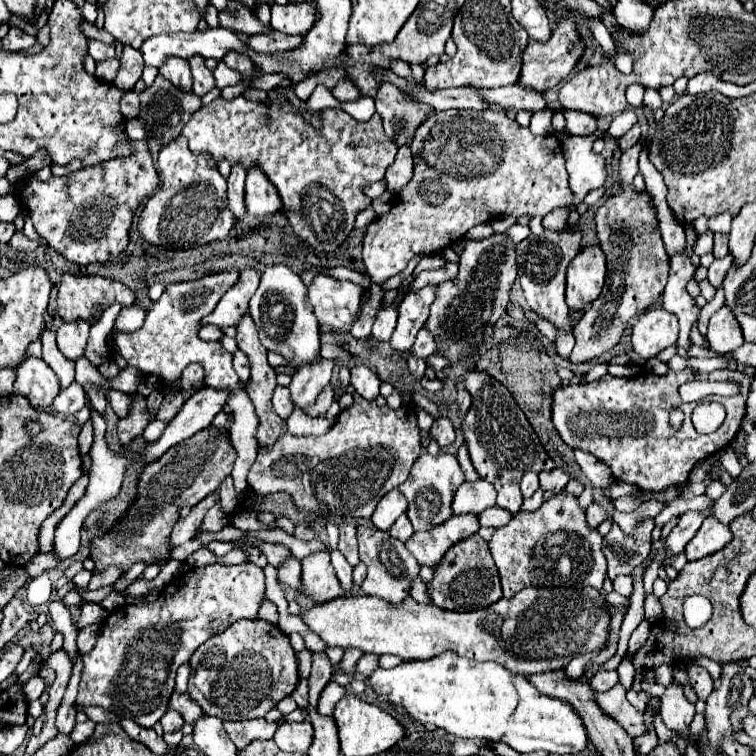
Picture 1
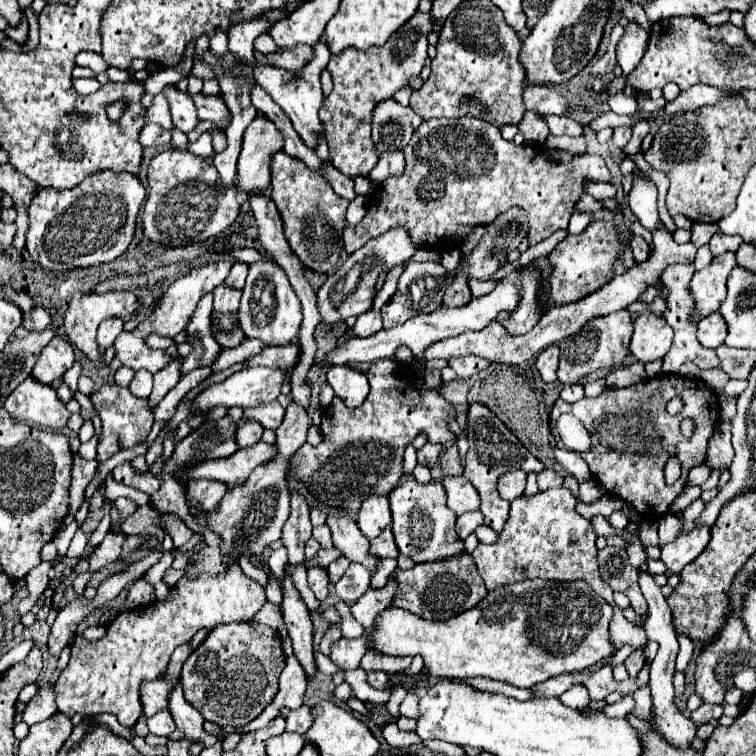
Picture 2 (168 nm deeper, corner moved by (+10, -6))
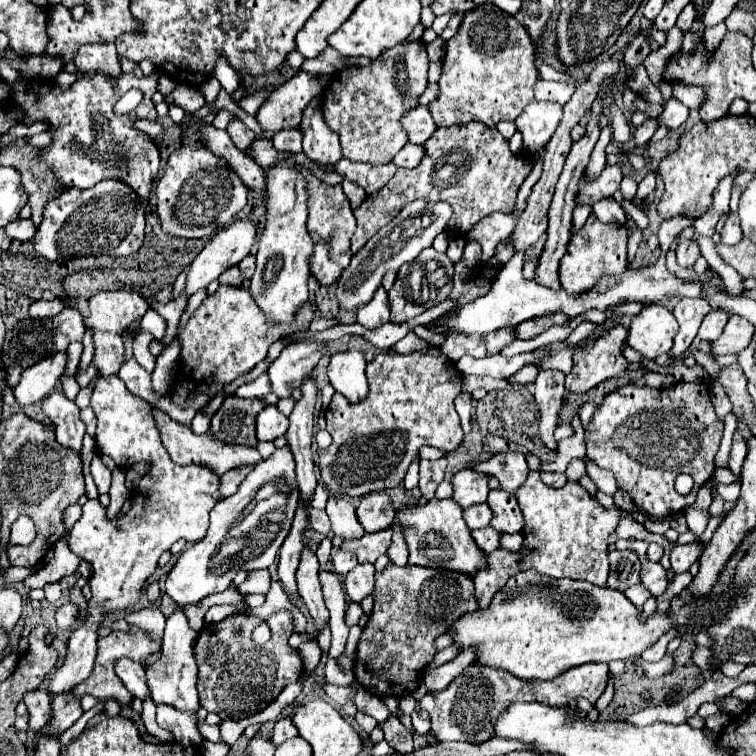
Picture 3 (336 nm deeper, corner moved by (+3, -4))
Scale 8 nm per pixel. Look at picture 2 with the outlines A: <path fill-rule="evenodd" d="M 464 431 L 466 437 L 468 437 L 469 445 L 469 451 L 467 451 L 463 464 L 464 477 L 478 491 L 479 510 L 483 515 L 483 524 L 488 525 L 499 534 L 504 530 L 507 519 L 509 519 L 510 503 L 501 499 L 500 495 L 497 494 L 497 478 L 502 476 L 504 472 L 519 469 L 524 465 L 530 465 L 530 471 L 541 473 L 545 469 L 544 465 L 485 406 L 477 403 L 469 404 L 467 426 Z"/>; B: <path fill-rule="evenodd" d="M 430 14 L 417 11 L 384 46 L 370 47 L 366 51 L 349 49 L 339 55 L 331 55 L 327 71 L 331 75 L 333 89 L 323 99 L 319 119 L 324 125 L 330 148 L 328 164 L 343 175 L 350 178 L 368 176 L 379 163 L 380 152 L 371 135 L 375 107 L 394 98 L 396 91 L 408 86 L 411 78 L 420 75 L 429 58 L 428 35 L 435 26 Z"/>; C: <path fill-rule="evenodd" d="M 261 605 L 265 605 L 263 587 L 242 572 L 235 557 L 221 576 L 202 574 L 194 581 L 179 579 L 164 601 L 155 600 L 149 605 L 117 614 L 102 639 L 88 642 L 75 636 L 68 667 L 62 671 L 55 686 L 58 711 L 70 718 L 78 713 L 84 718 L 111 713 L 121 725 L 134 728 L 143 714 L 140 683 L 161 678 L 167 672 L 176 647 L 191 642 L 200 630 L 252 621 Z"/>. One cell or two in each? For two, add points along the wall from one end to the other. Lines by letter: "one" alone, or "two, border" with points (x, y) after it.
A: one
B: one
C: one

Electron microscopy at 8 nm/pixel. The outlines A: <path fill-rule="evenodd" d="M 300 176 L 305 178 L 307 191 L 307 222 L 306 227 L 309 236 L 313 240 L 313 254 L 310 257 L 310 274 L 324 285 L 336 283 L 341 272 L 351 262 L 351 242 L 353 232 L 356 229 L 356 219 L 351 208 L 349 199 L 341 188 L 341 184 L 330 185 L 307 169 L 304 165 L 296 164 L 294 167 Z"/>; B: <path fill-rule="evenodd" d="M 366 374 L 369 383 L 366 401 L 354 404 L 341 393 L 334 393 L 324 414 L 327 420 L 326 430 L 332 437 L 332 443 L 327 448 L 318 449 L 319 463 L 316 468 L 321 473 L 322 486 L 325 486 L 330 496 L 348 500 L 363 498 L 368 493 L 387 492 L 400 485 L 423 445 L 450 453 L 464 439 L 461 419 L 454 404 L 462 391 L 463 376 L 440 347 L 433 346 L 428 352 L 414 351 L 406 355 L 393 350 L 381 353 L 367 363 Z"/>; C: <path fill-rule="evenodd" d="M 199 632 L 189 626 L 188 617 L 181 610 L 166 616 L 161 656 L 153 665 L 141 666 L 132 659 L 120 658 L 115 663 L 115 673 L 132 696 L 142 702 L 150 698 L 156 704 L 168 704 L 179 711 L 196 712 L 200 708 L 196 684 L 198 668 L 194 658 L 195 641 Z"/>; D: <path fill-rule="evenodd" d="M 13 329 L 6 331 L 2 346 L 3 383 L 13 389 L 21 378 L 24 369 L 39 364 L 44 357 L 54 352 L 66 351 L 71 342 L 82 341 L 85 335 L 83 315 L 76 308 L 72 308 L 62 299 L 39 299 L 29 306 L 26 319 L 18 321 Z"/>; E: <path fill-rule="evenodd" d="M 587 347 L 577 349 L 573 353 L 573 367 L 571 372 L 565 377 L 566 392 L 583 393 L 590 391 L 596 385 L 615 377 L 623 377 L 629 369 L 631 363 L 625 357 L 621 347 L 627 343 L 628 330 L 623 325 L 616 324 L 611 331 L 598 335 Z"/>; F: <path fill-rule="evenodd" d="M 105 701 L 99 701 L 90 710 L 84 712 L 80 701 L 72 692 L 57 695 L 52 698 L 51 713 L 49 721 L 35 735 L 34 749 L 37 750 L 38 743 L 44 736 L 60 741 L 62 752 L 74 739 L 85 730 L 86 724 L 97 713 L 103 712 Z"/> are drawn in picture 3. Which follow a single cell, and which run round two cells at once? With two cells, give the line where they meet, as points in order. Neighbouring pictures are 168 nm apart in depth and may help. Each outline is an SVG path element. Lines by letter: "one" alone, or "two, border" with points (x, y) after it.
A: one
B: one
C: two, border (146, 668), (146, 685), (150, 691), (151, 698)
D: two, border (66, 304), (53, 316), (44, 318), (28, 316)
E: one
F: two, border (83, 711), (71, 725), (57, 738)

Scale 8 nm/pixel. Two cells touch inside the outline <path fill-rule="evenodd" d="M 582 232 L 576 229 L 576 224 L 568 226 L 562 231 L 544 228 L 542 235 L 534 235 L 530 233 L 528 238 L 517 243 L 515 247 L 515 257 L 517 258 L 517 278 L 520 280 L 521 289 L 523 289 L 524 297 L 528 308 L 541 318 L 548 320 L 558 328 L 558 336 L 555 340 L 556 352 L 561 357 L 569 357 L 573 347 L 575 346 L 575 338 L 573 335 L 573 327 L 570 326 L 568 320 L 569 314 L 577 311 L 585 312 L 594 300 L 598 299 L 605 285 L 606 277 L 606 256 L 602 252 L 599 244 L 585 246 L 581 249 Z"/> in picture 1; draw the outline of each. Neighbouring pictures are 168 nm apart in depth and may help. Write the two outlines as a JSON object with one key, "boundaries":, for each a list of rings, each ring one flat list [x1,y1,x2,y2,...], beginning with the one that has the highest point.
{"boundaries":[[[576,224,568,226,562,231,544,228,542,235,530,233,528,238,517,243,515,257,517,258,517,278,520,280,521,289,528,308,541,318,548,320,558,328,558,336,555,340,556,352,561,357,569,357,575,346,573,327,568,320,571,310,565,301,565,289,567,282,567,268,574,257,581,251,580,242,582,232,576,229]],[[599,244,585,246,567,268,565,301,571,312,583,311,598,299,605,285,606,256]]]}

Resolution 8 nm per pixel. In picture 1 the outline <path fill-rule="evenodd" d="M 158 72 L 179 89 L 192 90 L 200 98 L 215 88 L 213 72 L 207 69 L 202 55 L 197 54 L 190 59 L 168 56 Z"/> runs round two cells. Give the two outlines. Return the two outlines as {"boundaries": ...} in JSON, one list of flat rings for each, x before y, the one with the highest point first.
{"boundaries":[[[194,55,187,61,191,70,191,90,201,98,205,93,215,88,213,72,207,69,205,58,202,55]],[[168,56,158,68,158,72,179,89,191,90,191,70,187,59]]]}

